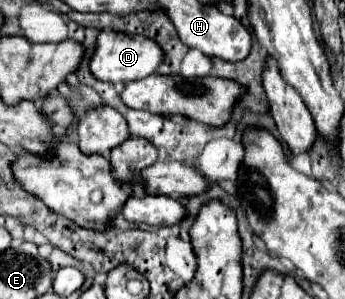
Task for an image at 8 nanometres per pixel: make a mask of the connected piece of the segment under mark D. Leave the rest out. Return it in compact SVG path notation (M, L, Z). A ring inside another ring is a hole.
M103 30L97 36L97 44L95 44L95 52L91 56L89 62L89 70L97 80L103 82L111 82L111 84L119 84L119 82L131 82L131 80L141 80L149 74L153 74L153 70L163 62L163 50L149 38L141 36L141 34L119 34L113 30Z

